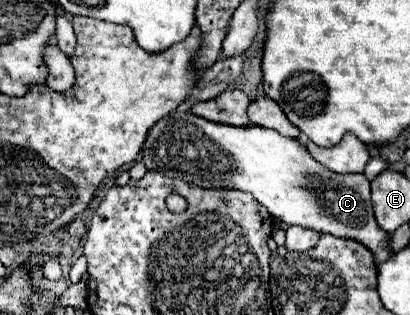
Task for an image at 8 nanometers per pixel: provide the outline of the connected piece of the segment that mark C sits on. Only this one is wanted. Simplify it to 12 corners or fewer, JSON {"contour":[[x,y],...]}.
{"contour":[[163,118],[149,170],[249,192],[273,218],[393,254],[365,174],[259,126]]}

